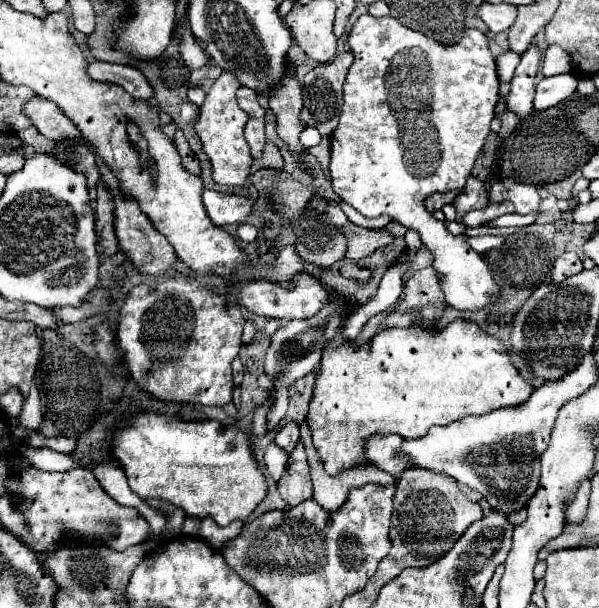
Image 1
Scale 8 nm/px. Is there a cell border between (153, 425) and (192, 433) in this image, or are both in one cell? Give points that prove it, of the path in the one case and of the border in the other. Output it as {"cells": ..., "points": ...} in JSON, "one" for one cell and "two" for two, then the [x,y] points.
{"cells":"one","points":[[191,436]]}

